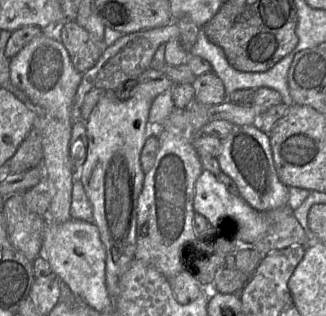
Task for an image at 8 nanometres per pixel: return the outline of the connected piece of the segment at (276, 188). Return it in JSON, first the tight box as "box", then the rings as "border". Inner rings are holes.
{"box":[218,124,289,212],"border":[[[258,124],[235,125],[229,135],[221,140],[221,144],[222,150],[218,157],[220,168],[234,181],[238,195],[246,203],[259,212],[267,212],[288,204],[289,187],[281,182],[276,173],[269,135],[262,131]]]}

